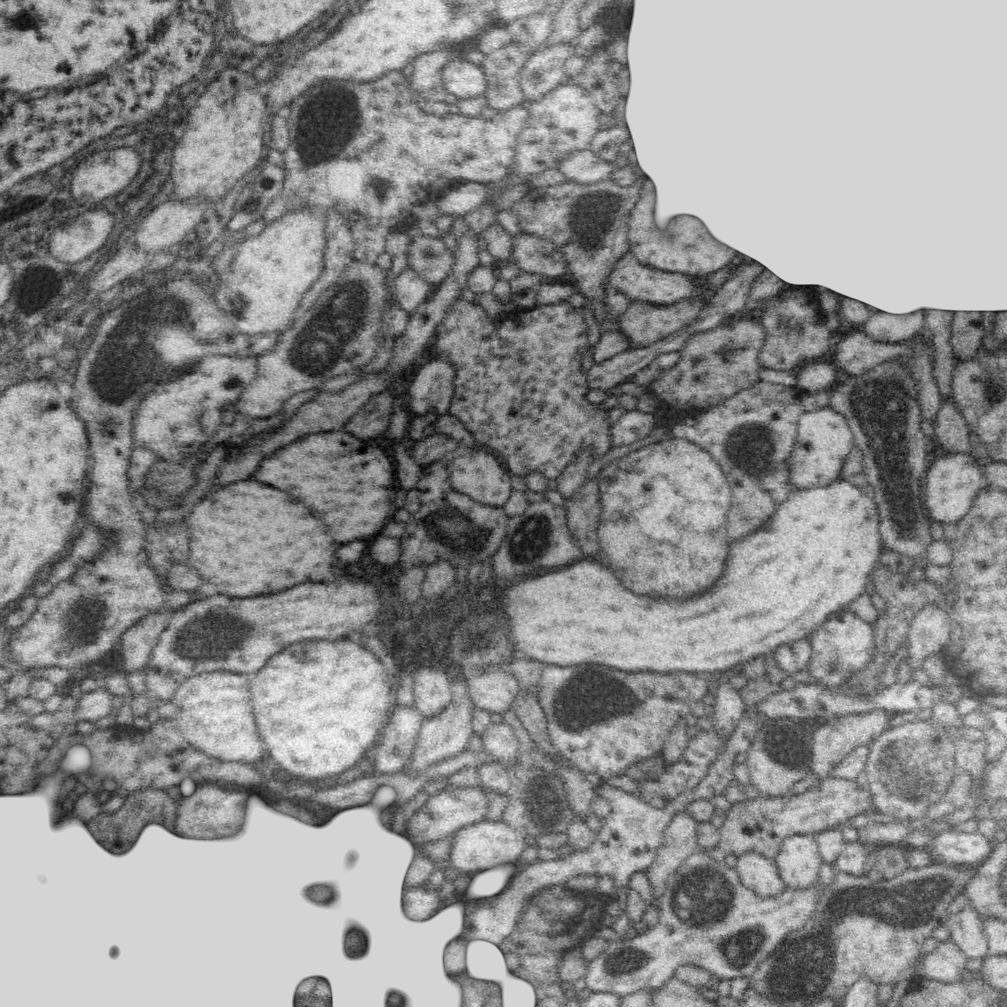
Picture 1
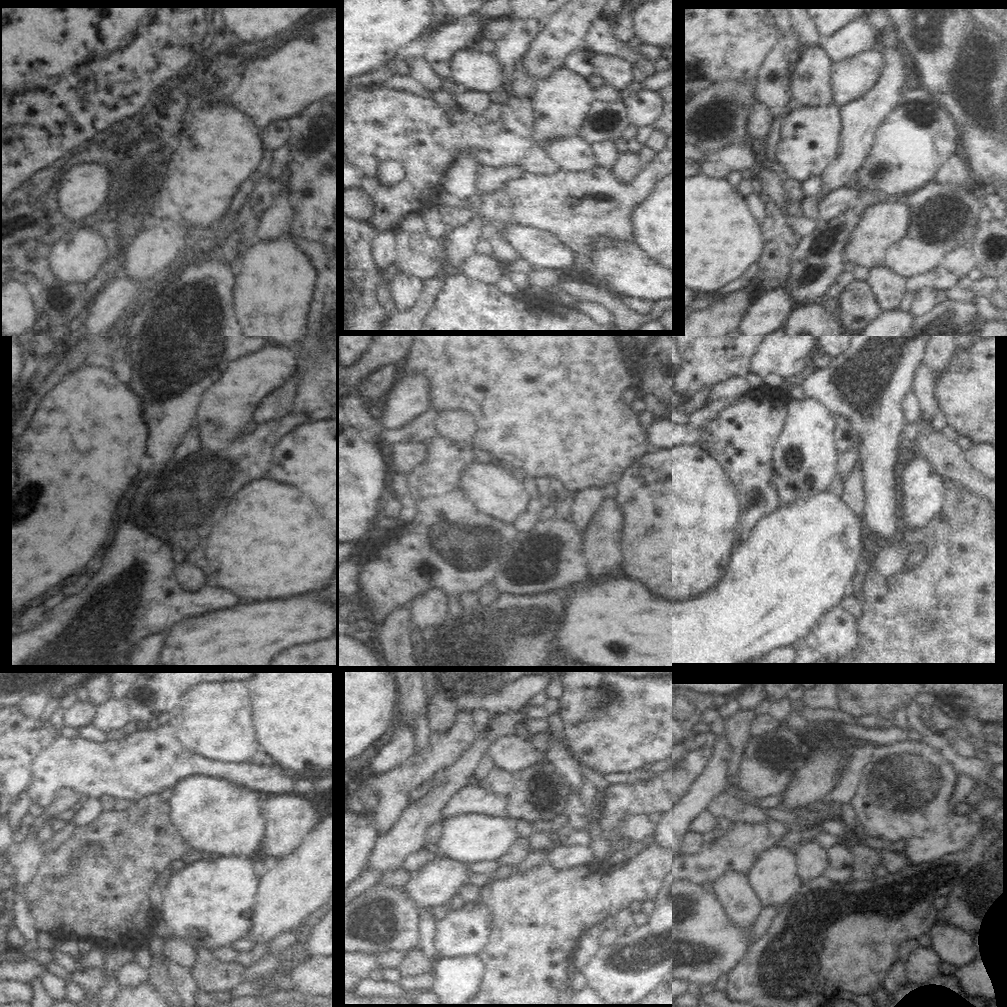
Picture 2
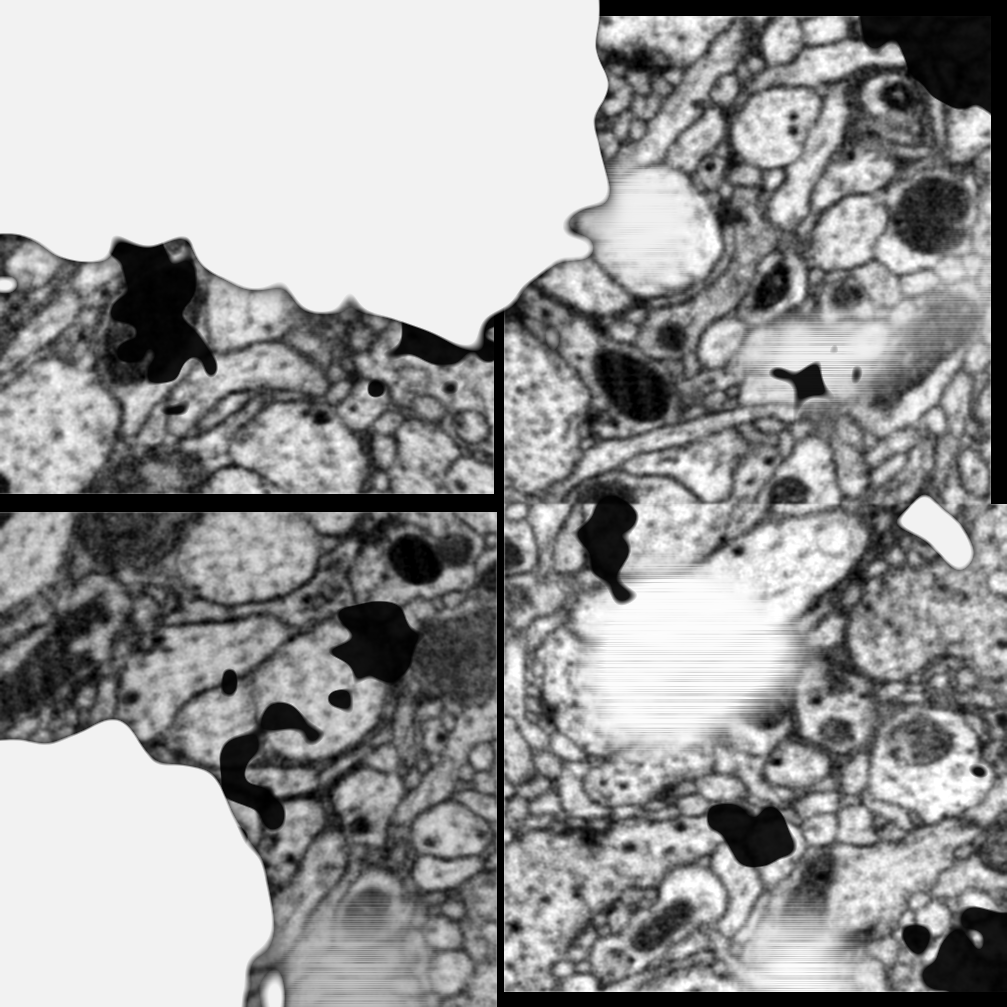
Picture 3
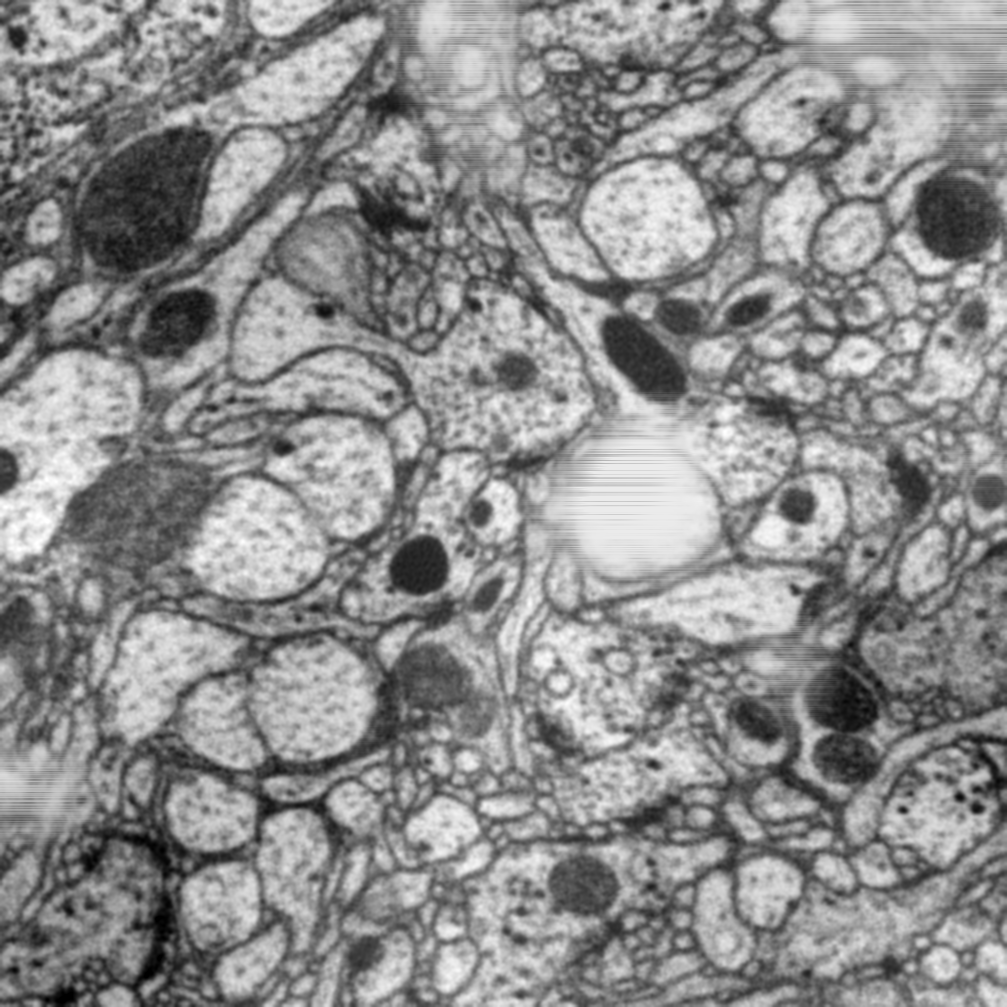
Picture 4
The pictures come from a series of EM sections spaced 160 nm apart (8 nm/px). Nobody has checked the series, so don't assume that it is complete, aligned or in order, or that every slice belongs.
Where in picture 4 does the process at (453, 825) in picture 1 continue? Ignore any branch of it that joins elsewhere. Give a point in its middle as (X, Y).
(509, 806)

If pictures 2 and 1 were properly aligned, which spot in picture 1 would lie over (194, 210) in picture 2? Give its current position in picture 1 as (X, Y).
(194, 206)

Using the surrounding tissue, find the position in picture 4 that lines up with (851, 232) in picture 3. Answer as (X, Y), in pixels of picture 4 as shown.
(869, 229)

